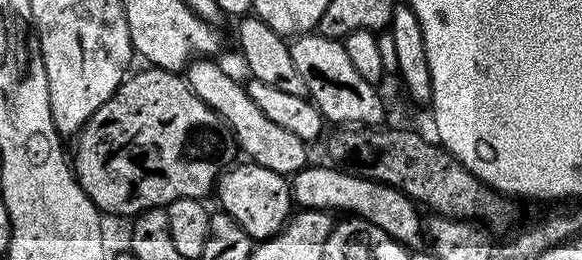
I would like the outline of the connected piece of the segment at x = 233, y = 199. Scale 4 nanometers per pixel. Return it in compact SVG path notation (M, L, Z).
M244 161L238 167L233 167L230 171L222 170L215 186L215 199L218 199L220 210L225 211L250 235L254 241L264 241L277 235L282 227L289 222L295 211L294 195L290 187L290 180L286 176L275 173L266 167L260 167L258 163Z

